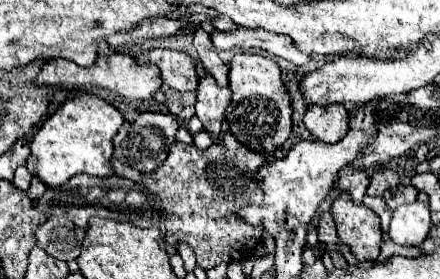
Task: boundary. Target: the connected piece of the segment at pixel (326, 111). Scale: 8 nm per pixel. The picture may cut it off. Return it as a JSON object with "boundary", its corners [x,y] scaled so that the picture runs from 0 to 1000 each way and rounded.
{"boundary":[[[777,373],[705,380],[691,416],[691,444],[700,473],[736,516],[764,516],[795,466],[791,401]]]}

